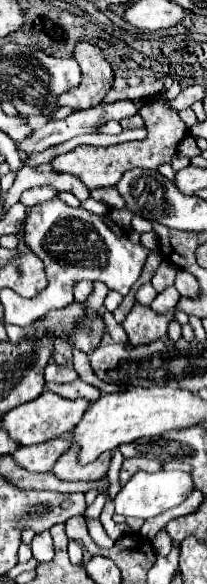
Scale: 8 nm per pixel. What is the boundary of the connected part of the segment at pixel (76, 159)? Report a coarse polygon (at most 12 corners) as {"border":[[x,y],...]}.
{"border":[[162,99],[141,104],[148,137],[54,157],[88,189],[170,163],[186,125]]}

